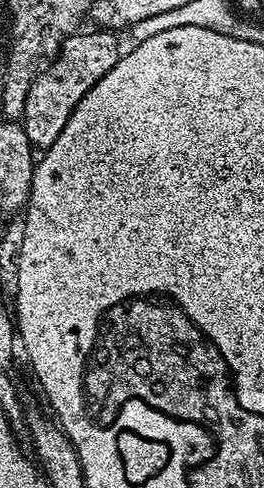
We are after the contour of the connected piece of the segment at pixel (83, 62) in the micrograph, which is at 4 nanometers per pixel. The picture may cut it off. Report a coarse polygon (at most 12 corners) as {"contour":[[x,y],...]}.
{"contour":[[77,31],[28,91],[20,124],[56,143],[120,56],[110,31]]}

